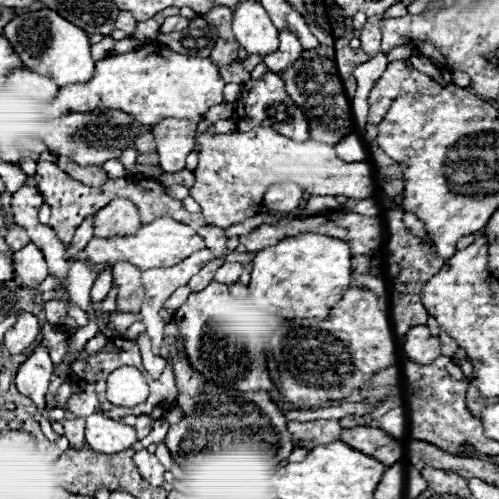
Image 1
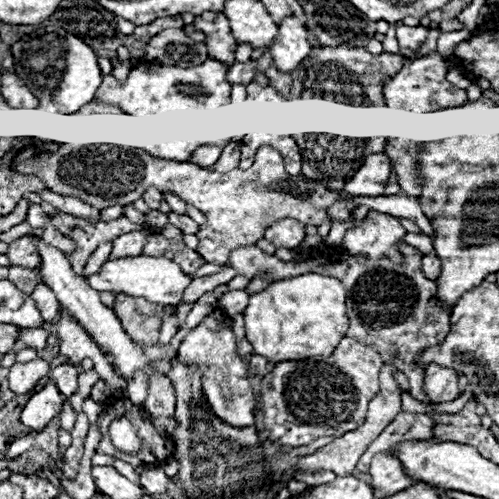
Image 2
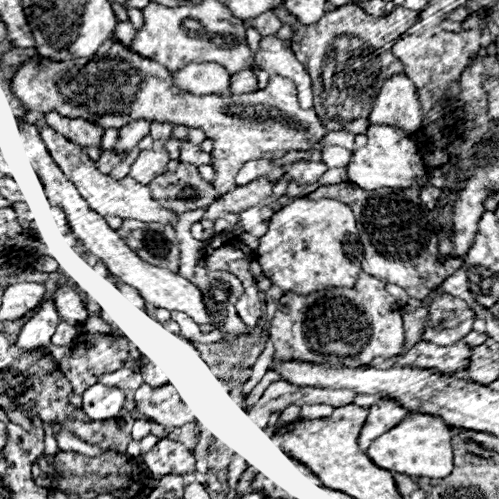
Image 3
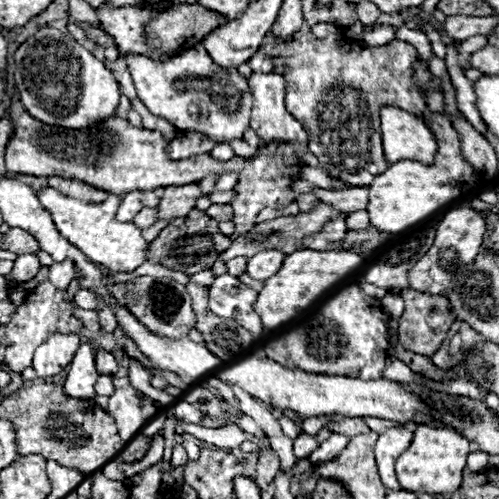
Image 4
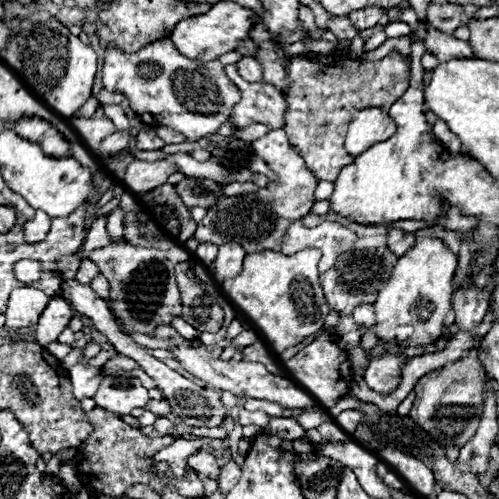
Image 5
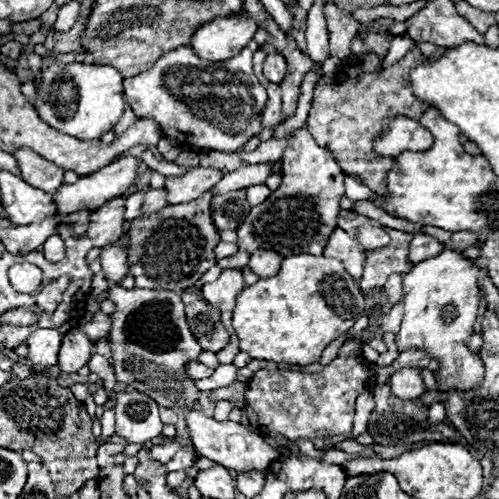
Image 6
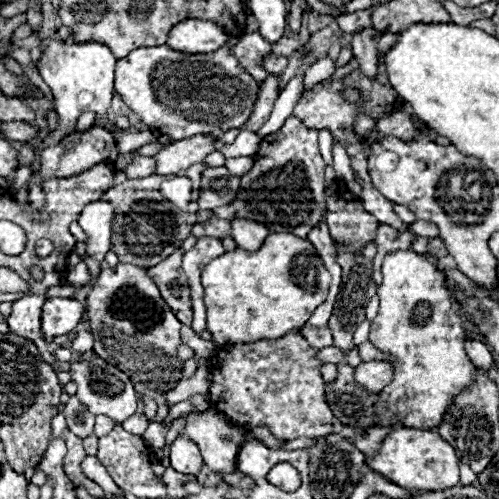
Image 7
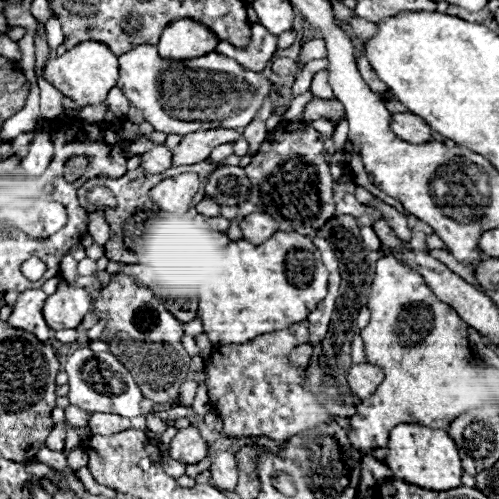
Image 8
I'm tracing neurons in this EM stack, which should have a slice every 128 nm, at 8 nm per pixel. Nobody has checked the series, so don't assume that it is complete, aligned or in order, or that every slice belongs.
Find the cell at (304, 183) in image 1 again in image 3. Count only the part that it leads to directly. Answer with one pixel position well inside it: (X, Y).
(113, 86)

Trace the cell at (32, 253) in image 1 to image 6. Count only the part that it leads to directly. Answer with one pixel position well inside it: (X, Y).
(54, 246)

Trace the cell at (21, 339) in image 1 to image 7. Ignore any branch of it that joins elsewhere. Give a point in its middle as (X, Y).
(25, 321)

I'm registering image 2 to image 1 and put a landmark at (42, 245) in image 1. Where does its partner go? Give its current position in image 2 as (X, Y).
(50, 289)

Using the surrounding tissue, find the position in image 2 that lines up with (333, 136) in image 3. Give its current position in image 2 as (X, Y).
(321, 203)

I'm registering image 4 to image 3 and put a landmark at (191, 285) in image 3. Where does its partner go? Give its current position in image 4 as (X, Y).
(194, 345)

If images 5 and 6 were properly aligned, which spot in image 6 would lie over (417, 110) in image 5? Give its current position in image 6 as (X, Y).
(447, 119)

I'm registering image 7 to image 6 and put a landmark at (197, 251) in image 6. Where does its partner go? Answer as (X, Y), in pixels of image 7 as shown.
(174, 225)

